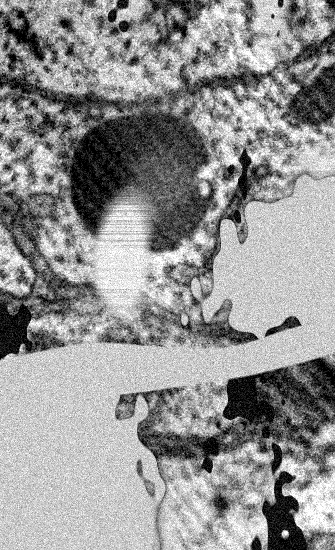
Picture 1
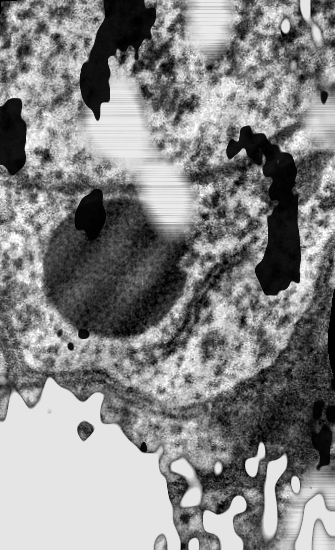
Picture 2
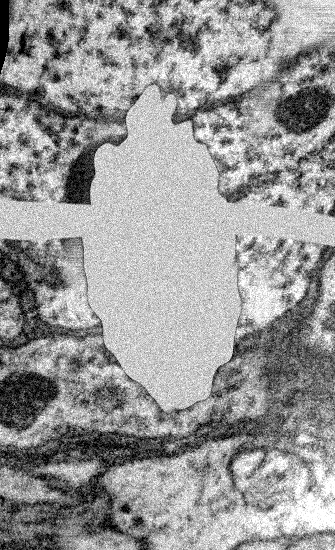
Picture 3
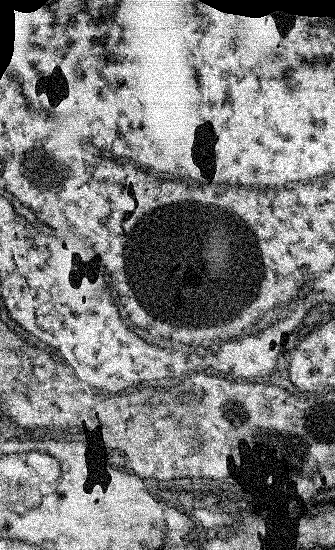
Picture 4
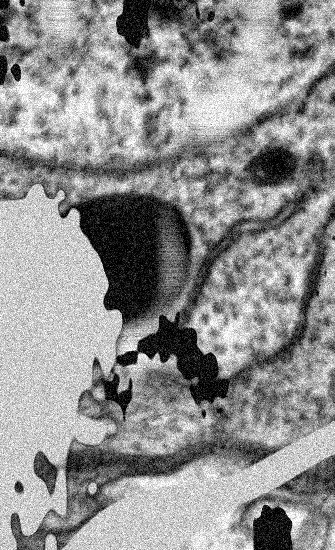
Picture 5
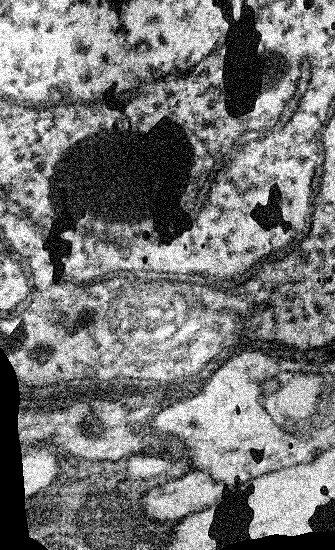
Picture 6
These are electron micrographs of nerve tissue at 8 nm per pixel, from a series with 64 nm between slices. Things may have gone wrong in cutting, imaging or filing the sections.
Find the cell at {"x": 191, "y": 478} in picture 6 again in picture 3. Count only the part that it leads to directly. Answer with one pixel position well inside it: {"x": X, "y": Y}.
{"x": 91, "y": 549}

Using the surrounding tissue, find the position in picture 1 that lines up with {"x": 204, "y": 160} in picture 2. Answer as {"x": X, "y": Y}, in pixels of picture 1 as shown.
{"x": 222, "y": 60}

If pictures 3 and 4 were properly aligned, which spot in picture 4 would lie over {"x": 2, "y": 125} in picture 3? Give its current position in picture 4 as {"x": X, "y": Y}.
{"x": 334, "y": 216}

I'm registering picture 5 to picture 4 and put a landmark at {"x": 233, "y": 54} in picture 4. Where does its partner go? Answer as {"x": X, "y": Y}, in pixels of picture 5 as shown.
{"x": 101, "y": 47}

